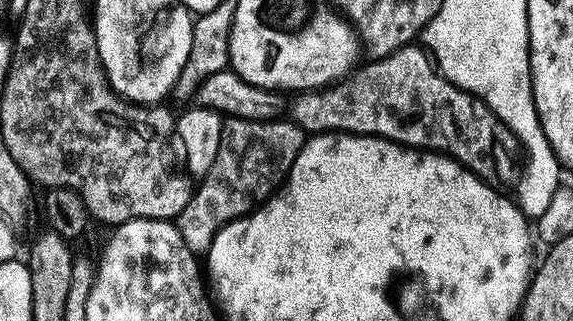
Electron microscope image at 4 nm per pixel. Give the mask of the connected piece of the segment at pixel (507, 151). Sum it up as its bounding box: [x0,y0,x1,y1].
[290,44,522,184]

